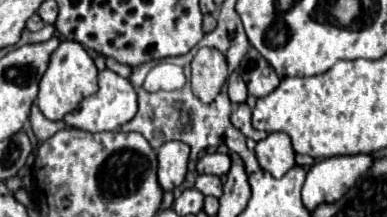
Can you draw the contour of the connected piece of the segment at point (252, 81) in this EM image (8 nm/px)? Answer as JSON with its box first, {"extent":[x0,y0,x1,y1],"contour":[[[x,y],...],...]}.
{"extent":[238,47,280,97],"contour":[[[250,47],[250,51],[240,61],[238,73],[246,81],[248,93],[254,97],[264,97],[280,85],[280,77],[272,69],[272,65],[254,47]]]}

